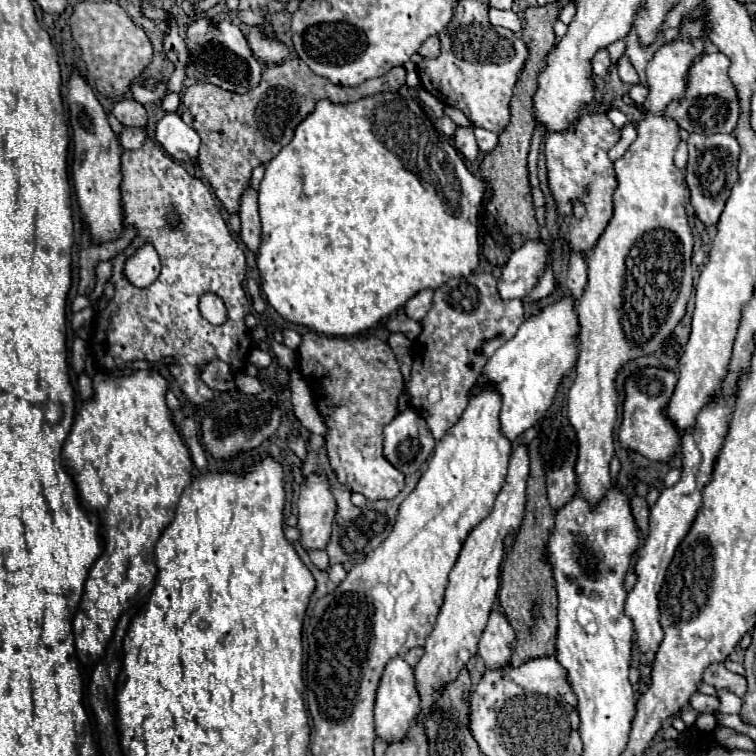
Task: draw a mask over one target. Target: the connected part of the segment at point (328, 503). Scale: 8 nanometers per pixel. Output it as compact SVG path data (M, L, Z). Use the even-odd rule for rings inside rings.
M309 476L305 480L305 484L301 486L297 508L299 544L307 552L325 550L335 514L335 498L329 492L329 482L325 476Z

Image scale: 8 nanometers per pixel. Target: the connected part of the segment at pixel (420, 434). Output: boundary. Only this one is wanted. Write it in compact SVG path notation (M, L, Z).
M405 408L383 430L385 458L403 474L413 474L429 460L435 440L415 408Z

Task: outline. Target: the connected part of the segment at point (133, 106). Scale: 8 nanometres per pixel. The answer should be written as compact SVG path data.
M121 100L115 104L113 114L117 116L117 120L127 126L127 128L145 128L149 122L147 110L135 102L135 100Z

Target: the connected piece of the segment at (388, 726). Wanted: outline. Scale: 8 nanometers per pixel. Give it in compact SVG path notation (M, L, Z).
M395 656L385 666L385 672L383 672L379 688L377 688L377 698L375 698L375 732L377 732L377 736L381 736L387 744L401 740L405 736L405 732L409 730L417 712L419 712L419 694L415 688L413 668L401 656Z

